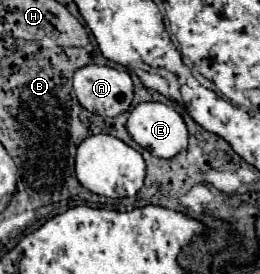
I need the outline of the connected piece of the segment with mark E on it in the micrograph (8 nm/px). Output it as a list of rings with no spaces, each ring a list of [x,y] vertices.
[[[162,102],[134,106],[126,128],[142,148],[158,158],[172,158],[188,146],[188,130],[182,116]]]

